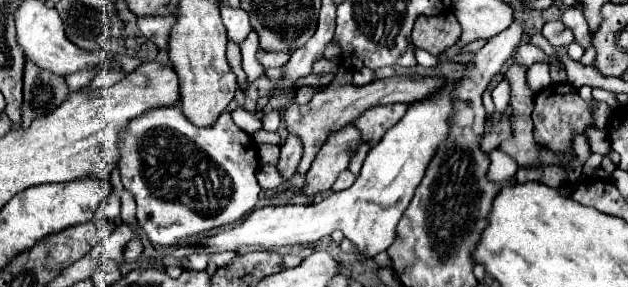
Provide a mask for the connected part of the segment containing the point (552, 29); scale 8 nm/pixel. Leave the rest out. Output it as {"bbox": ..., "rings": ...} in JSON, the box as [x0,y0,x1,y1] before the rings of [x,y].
{"bbox":[541,22,575,46],"rings":[[[547,22],[541,30],[541,34],[553,44],[553,46],[569,46],[575,38],[569,28],[565,28],[561,22]]]}

